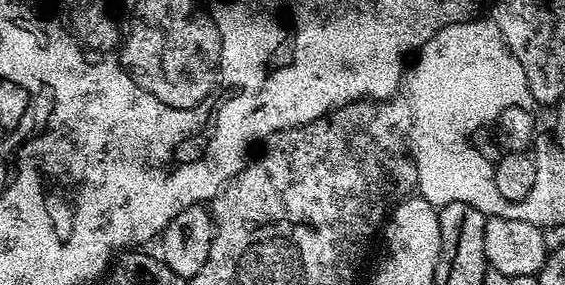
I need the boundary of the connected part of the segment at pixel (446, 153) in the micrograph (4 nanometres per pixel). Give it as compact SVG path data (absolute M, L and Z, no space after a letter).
M475 16L466 19L465 22L453 22L435 32L432 37L425 44L421 50L417 51L416 57L413 59L412 65L409 67L406 78L406 89L408 88L408 96L406 96L406 103L410 109L410 137L408 139L408 150L414 159L414 167L416 168L416 176L418 177L418 185L416 187L417 193L424 200L428 200L436 208L441 208L459 202L460 204L472 204L472 208L476 208L482 214L487 216L494 216L499 213L499 197L496 192L496 180L494 179L495 163L489 157L486 157L478 150L477 145L470 144L469 140L473 139L482 129L482 126L491 125L496 121L499 113L505 108L514 106L531 105L532 99L530 96L530 89L527 86L527 77L524 76L524 70L520 66L520 62L516 60L516 56L506 47L506 42L498 34L496 24L489 17Z

